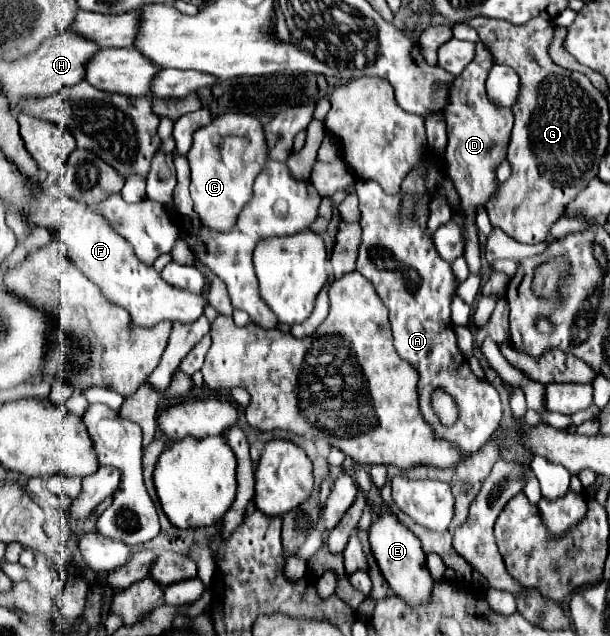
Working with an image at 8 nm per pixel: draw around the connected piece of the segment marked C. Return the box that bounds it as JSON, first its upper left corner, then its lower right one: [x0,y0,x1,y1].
[188,112,268,232]

